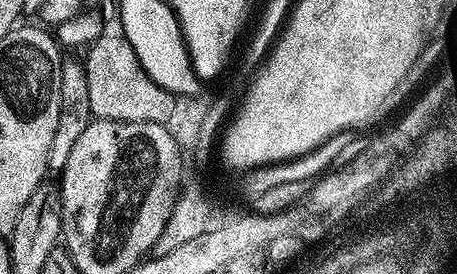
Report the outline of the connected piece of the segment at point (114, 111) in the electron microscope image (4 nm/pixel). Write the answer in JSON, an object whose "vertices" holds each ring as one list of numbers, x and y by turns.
{"vertices":[[120,26,102,30,100,37,88,44,89,51,83,56,85,72,87,73,87,97,89,98,89,114,99,119,111,121,127,121,128,123,165,123,174,112,177,99,169,91,155,85,143,68,134,50,121,33]]}

